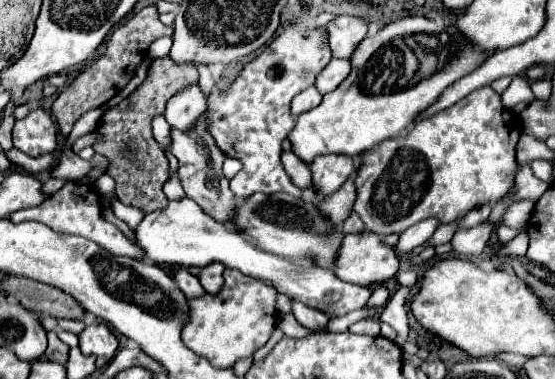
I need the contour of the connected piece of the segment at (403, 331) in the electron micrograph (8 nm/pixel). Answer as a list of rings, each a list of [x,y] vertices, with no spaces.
[[[401,286],[389,298],[389,302],[385,304],[385,308],[379,314],[379,320],[381,322],[387,322],[397,332],[397,338],[395,338],[395,344],[397,346],[403,346],[403,342],[407,340],[409,326],[407,326],[407,310],[405,310],[405,304],[407,304],[407,296],[409,294],[411,294],[411,286]]]

